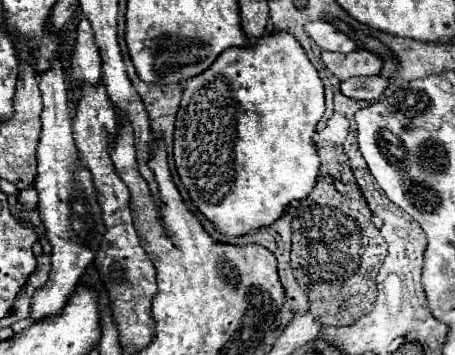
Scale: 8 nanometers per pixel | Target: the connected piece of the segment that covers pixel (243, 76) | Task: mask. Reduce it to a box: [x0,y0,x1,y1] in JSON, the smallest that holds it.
[174,32,326,236]

